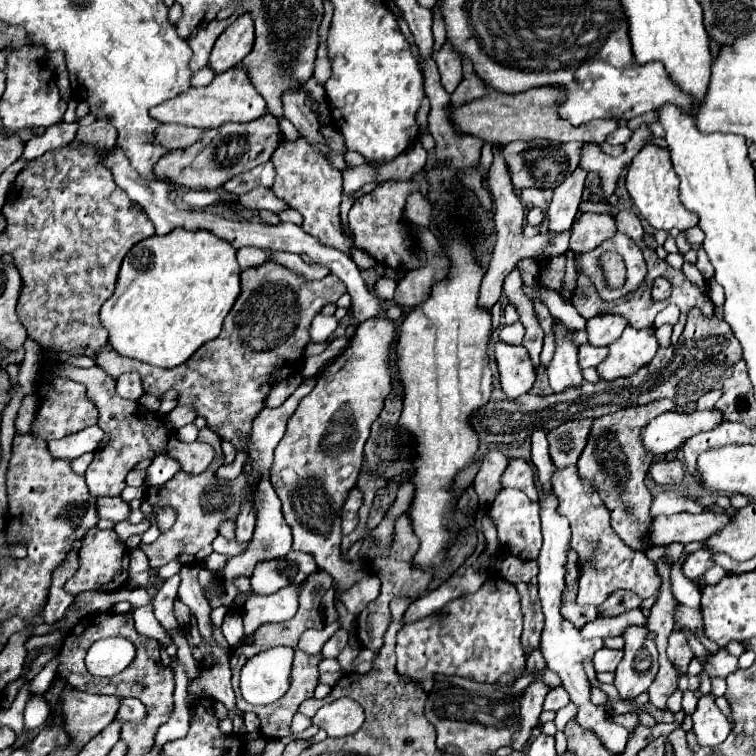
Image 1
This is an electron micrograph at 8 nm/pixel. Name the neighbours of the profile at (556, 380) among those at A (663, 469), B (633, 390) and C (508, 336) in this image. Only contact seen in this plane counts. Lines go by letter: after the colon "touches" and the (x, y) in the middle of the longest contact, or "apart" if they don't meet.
A: apart
B: touches (570, 387)
C: apart

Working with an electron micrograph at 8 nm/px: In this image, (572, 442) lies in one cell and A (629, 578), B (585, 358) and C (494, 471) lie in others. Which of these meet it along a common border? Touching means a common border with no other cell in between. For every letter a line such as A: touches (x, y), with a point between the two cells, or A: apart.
A: touches (567, 467)
B: apart
C: apart

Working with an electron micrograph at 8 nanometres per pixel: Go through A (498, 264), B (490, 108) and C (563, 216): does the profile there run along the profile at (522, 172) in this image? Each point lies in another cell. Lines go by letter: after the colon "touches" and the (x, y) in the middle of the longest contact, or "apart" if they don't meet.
A: touches (509, 171)
B: touches (542, 138)
C: touches (566, 177)

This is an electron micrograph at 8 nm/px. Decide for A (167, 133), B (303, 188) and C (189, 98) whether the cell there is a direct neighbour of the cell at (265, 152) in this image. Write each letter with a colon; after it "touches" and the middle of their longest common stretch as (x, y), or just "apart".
A: touches (191, 144)
B: touches (276, 149)
C: touches (236, 122)

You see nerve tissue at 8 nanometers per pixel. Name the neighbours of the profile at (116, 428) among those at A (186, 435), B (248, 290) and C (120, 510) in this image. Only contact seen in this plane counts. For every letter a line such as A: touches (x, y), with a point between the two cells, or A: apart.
A: touches (182, 441)
B: touches (107, 372)
C: touches (107, 496)

